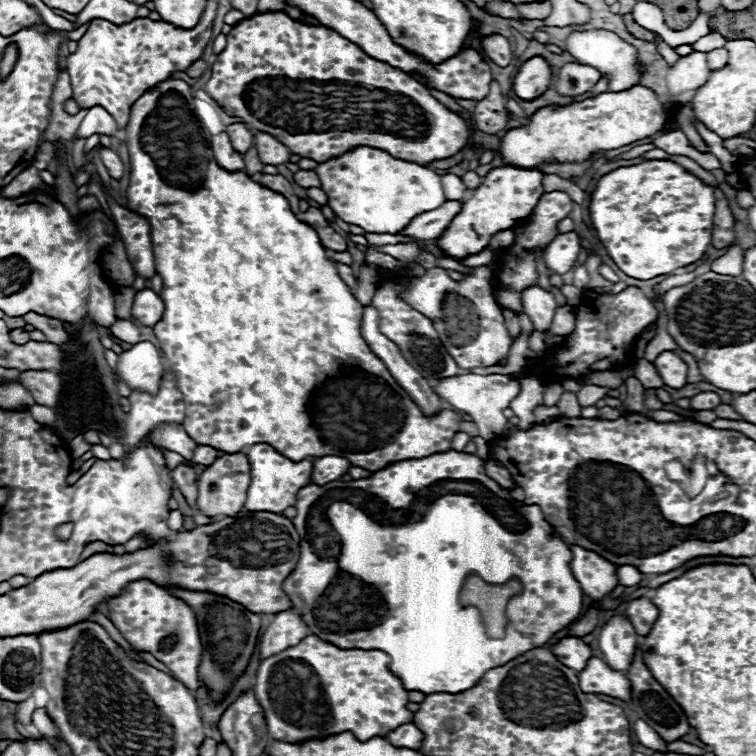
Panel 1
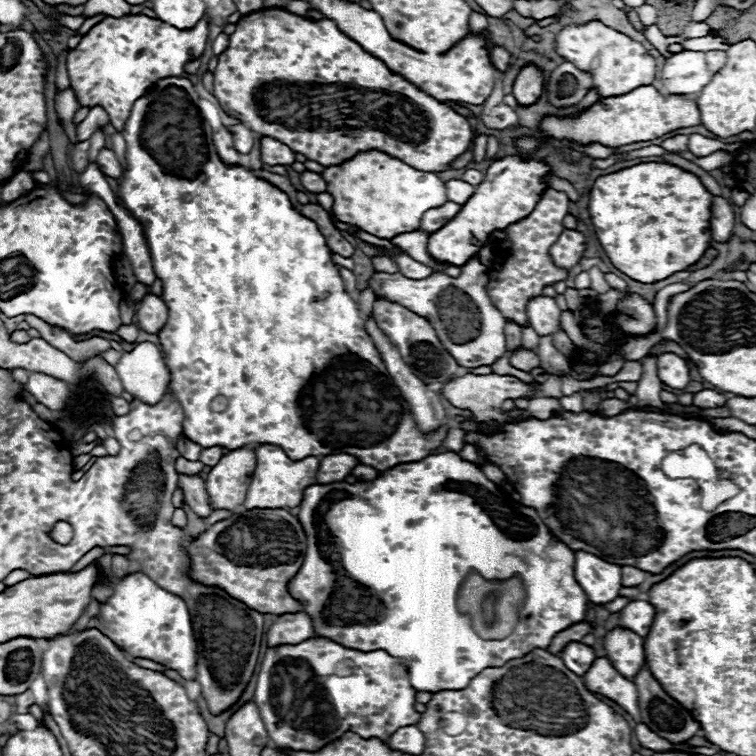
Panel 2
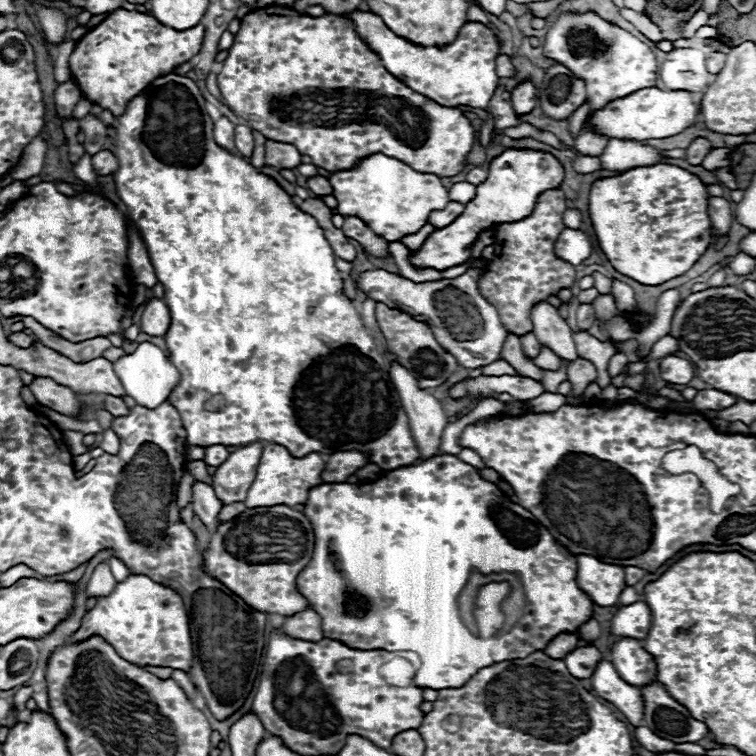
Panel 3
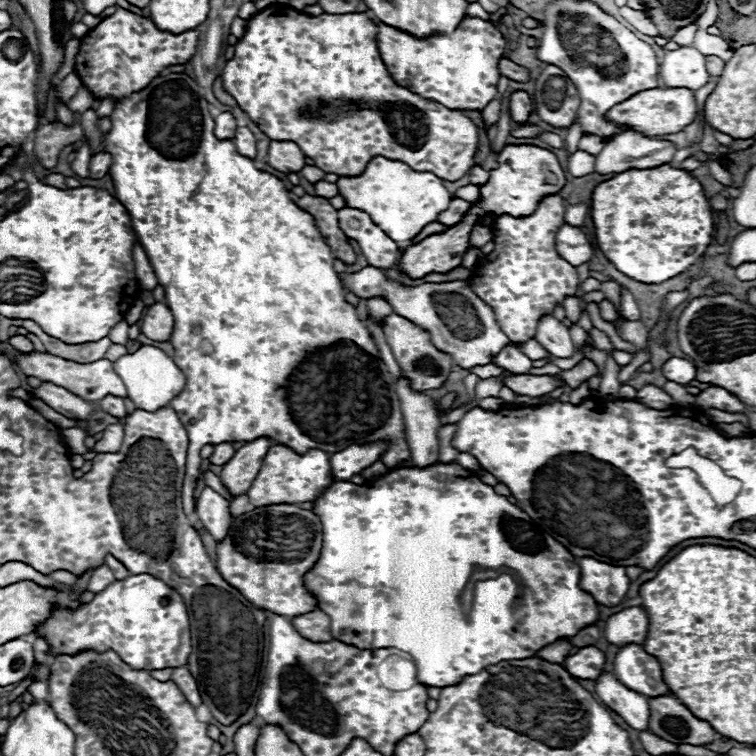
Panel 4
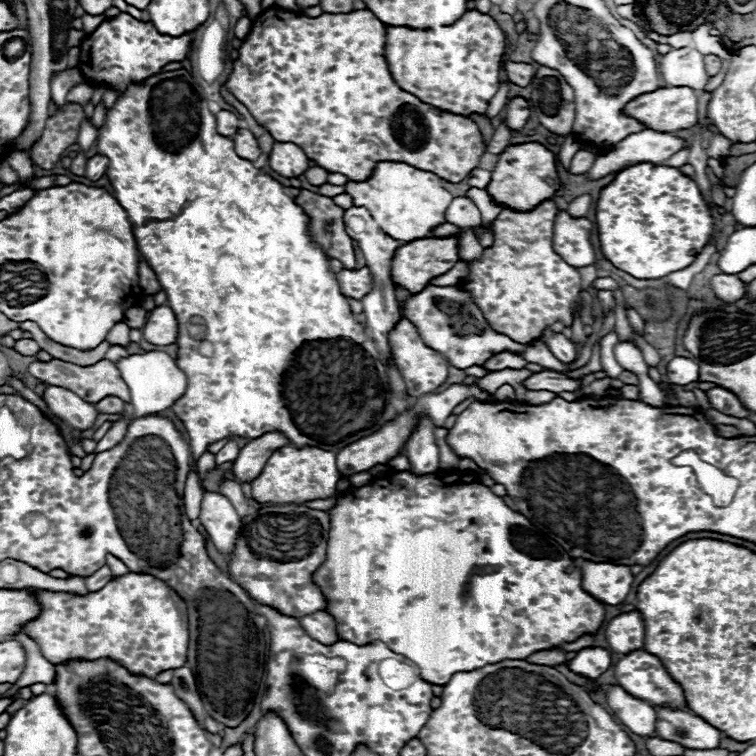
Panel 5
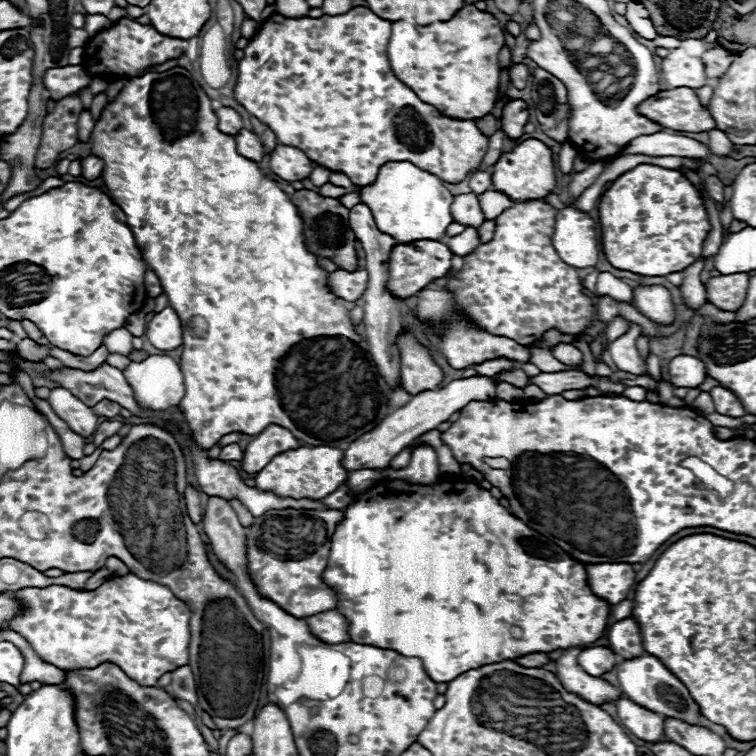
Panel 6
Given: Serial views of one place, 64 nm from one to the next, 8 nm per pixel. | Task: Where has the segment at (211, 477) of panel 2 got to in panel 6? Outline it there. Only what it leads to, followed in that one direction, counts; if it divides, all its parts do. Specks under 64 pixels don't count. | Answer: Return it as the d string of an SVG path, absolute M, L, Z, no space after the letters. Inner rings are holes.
M268 426L260 436L256 436L244 450L240 470L246 474L258 474L276 454L292 448L300 448L302 444L280 426Z

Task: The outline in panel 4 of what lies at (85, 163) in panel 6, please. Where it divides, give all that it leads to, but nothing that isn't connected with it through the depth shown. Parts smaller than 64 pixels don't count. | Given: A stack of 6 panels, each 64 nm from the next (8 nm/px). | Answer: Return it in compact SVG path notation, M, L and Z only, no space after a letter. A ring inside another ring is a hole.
M100 152L100 154L94 154L92 160L90 160L90 176L92 178L102 178L108 174L112 166L112 156L108 152Z

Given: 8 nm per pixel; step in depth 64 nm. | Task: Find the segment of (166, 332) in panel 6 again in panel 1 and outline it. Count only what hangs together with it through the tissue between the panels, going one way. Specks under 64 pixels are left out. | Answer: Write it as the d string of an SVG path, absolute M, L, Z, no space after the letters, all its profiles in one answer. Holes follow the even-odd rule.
M144 288L136 292L132 302L132 318L138 318L138 322L146 326L154 326L162 318L162 312L164 312L164 302L154 290Z

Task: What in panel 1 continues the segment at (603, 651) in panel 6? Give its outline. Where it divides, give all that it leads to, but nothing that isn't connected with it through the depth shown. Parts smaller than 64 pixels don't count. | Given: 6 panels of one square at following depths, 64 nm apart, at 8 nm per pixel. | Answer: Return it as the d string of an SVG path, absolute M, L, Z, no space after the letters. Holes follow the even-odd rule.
M566 636L556 640L556 644L552 646L552 654L556 654L556 658L564 662L564 666L580 672L586 668L588 658L592 656L592 650L586 642L582 642L582 638Z

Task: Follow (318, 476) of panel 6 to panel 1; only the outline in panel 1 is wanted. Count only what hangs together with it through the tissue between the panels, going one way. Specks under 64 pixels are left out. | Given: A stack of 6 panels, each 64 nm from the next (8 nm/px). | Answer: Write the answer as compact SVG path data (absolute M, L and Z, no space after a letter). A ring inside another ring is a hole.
M254 444L246 448L244 454L250 464L250 486L246 490L246 504L244 504L246 510L280 514L288 506L294 506L300 488L312 484L312 460L292 462L290 458L282 456L268 444Z

